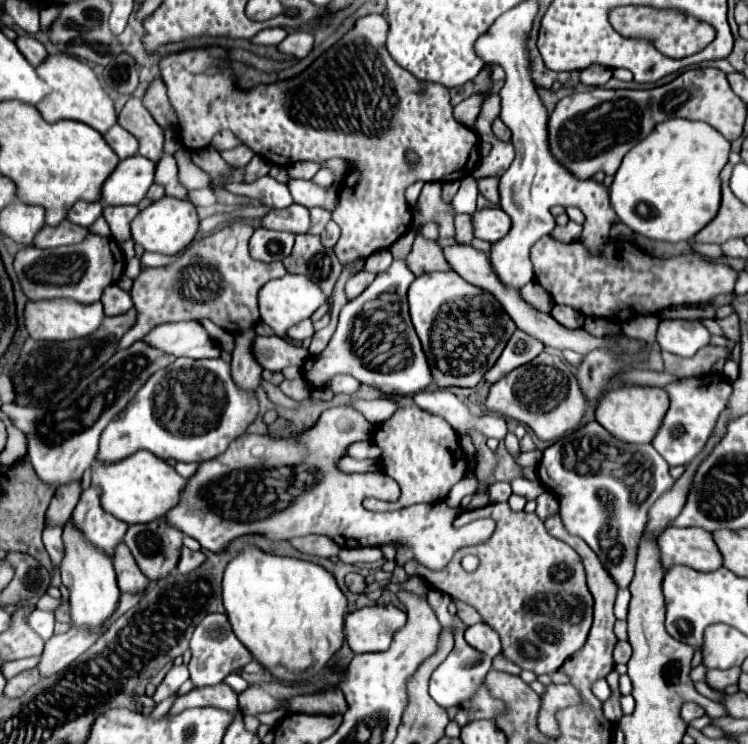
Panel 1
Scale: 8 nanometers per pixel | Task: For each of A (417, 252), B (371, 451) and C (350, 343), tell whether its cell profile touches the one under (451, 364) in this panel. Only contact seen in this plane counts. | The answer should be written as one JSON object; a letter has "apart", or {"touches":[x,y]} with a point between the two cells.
{"A":{"touches":[433,271]},"B":"apart","C":{"touches":[416,332]}}

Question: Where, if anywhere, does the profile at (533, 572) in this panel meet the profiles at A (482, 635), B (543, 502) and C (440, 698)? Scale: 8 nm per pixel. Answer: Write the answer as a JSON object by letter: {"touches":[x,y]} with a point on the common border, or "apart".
{"A":{"touches":[495,631]},"B":{"touches":[539,516]},"C":{"touches":[441,592]}}

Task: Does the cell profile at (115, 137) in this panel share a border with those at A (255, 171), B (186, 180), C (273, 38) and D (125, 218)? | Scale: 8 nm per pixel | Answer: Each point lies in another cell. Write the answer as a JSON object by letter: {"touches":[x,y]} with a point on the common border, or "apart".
{"A":"apart","B":"apart","C":"apart","D":"apart"}

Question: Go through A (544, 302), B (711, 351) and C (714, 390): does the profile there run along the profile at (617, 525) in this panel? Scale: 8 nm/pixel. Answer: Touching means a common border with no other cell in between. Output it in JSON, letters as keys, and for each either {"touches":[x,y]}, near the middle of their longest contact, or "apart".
{"A":"apart","B":"apart","C":{"touches":[659,454]}}

